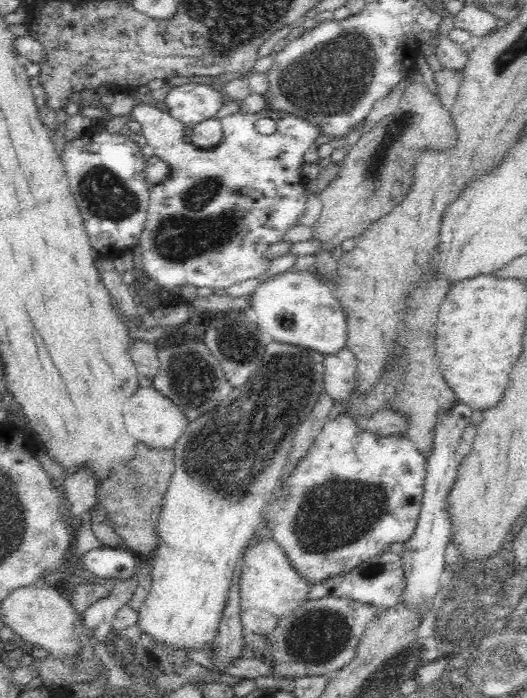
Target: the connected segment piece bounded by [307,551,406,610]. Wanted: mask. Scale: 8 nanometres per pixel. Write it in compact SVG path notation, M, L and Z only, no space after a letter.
M385 551L379 556L374 556L366 562L358 564L346 575L310 586L307 600L318 600L328 596L335 598L347 597L356 602L371 604L375 608L385 610L400 603L400 598L405 590L406 580L402 564L403 561L399 554Z

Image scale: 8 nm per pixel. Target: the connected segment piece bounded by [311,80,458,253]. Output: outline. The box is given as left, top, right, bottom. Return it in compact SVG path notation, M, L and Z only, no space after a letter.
M414 80L404 90L398 109L391 115L379 120L378 124L368 132L364 132L346 153L340 163L338 177L324 187L318 194L322 210L318 220L311 225L312 240L320 242L317 252L332 252L348 238L358 238L372 223L392 212L396 204L400 204L414 181L415 165L422 148L443 150L454 146L458 140L451 113L444 110L438 96L430 93L427 84Z

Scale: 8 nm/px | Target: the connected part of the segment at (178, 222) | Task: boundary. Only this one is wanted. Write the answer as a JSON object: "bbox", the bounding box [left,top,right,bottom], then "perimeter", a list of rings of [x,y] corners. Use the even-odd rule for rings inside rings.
{"bbox":[130,106,320,296],"perimeter":[[[136,106],[130,113],[134,120],[140,122],[142,130],[141,134],[146,138],[147,143],[153,148],[154,155],[161,161],[165,162],[169,170],[167,180],[161,184],[154,185],[149,190],[149,207],[147,210],[147,219],[142,229],[142,234],[139,236],[139,245],[141,252],[141,262],[143,272],[158,284],[159,288],[170,292],[174,296],[174,292],[178,286],[184,284],[192,284],[196,287],[208,286],[208,288],[228,288],[233,284],[256,278],[266,272],[269,262],[272,260],[267,259],[266,249],[270,244],[276,244],[282,241],[286,232],[293,226],[298,225],[298,217],[305,211],[305,204],[307,201],[308,192],[305,191],[305,179],[301,173],[303,166],[304,154],[307,150],[314,146],[314,140],[320,136],[320,129],[301,117],[296,117],[288,112],[276,111],[273,109],[264,108],[256,114],[242,114],[238,111],[231,116],[226,116],[226,119],[221,120],[222,125],[222,140],[218,146],[210,150],[202,150],[194,143],[185,143],[182,141],[184,124],[173,118],[168,112],[163,113],[156,107],[149,106]],[[270,118],[276,121],[276,131],[270,135],[263,135],[254,129],[254,122],[258,119]]]}

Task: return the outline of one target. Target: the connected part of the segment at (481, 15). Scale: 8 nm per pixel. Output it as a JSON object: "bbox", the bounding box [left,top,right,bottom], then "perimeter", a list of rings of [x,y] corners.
{"bbox":[454,4,506,40],"perimeter":[[[466,4],[454,15],[454,27],[469,32],[473,40],[480,40],[504,29],[506,20],[476,8],[473,4]]]}

